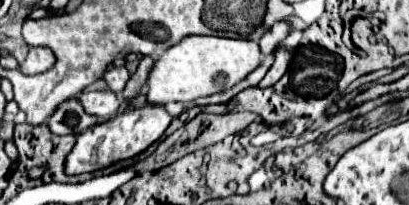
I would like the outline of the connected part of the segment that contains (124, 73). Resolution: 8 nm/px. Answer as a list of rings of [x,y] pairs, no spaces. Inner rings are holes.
[[[123,66],[123,68],[111,68],[111,70],[107,70],[103,78],[105,78],[105,82],[109,84],[109,90],[113,90],[115,94],[119,94],[119,92],[125,88],[129,76],[131,76],[129,70]]]

